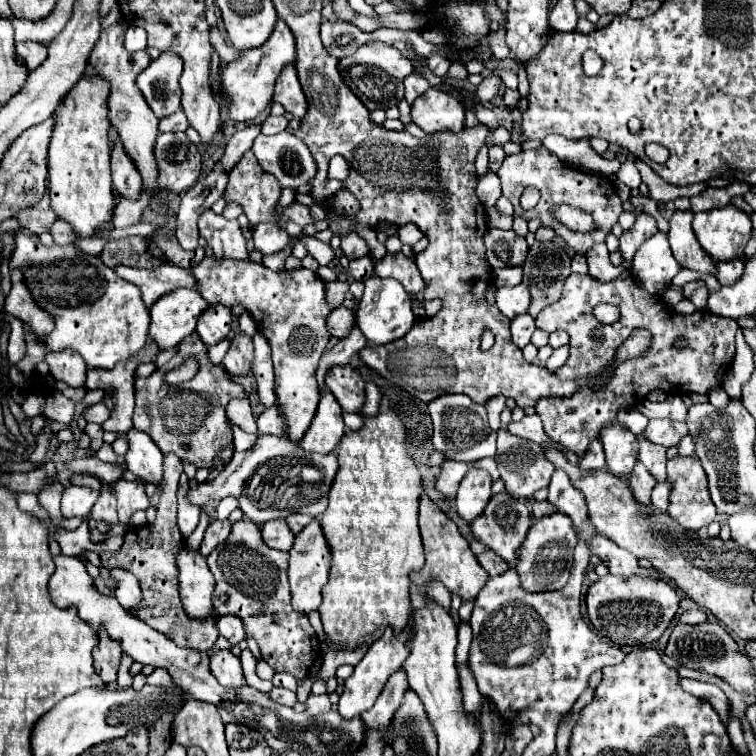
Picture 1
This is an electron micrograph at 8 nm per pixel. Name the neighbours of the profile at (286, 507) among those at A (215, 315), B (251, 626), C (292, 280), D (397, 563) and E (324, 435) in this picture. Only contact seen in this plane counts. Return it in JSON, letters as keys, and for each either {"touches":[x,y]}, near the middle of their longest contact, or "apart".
{"A":"apart","B":{"touches":[251,520]},"C":{"touches":[291,441]},"D":{"touches":[331,483]},"E":{"touches":[314,452]}}

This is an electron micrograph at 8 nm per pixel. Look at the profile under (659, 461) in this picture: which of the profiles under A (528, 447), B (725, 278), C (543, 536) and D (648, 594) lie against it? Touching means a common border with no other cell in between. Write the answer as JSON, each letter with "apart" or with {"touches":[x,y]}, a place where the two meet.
{"A":"apart","B":"apart","C":"apart","D":"apart"}

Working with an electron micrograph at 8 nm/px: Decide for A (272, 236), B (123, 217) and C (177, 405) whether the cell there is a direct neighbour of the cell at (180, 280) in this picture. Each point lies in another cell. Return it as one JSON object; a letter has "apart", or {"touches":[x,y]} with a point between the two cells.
{"A":"apart","B":"apart","C":"apart"}

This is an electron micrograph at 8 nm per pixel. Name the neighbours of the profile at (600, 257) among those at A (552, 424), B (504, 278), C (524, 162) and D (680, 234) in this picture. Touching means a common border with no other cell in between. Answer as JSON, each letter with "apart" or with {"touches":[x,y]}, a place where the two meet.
{"A":{"touches":[606,280]},"B":"apart","C":{"touches":[593,245]},"D":"apart"}

